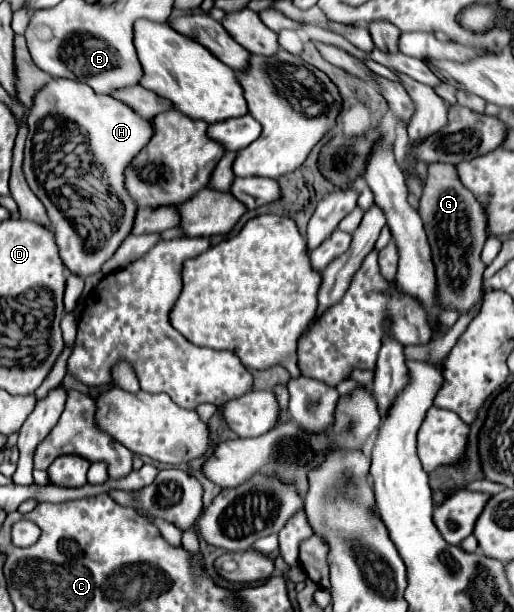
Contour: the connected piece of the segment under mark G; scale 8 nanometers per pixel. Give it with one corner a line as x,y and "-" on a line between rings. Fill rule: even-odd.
430,163
418,213
424,221
424,231
432,247
440,305
444,309
456,307
460,309
460,313
466,313
480,299
482,271
484,271
484,263
480,261
480,251
484,247
484,241
488,239
486,235
488,219
484,215
484,209
476,201
472,191
468,191
460,183
454,165

